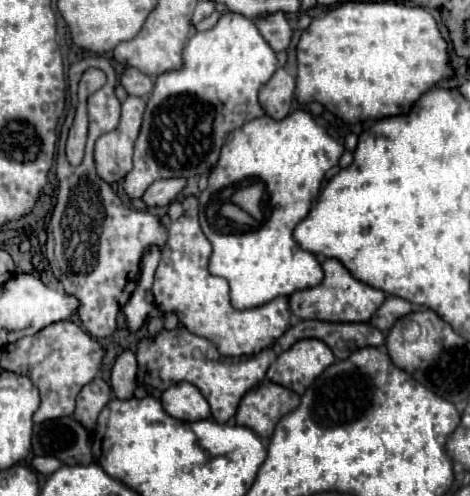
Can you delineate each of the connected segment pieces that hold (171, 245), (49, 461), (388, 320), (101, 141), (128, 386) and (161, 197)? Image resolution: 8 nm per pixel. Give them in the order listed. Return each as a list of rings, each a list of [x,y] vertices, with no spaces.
[[[184,198],[184,214],[168,224],[168,240],[162,250],[162,260],[154,278],[154,298],[160,312],[174,312],[182,326],[186,326],[196,336],[204,336],[216,344],[222,356],[248,356],[258,354],[264,348],[274,346],[274,342],[288,330],[290,312],[286,312],[286,296],[274,298],[268,304],[236,310],[228,298],[228,282],[224,278],[212,276],[208,270],[208,260],[212,246],[204,236],[198,222],[198,198]]]
[[[34,456],[32,458],[32,468],[40,474],[52,474],[60,468],[60,460],[54,460],[54,456]]]
[[[388,296],[384,300],[384,304],[376,310],[376,314],[368,320],[368,324],[378,328],[378,330],[382,330],[382,332],[388,332],[394,326],[394,322],[400,316],[406,316],[408,312],[412,312],[412,304],[410,302],[406,302],[406,300],[398,298],[398,296]]]
[[[128,96],[128,100],[122,104],[120,124],[112,132],[102,134],[96,140],[94,146],[96,172],[108,184],[114,184],[114,180],[124,178],[132,168],[132,148],[140,132],[144,108],[146,102],[142,98]]]
[[[124,350],[112,368],[112,390],[118,398],[128,400],[134,396],[134,386],[136,386],[136,372],[138,372],[138,362],[136,354],[132,350]]]
[[[170,178],[170,180],[156,180],[154,184],[148,186],[148,190],[142,194],[142,200],[148,208],[152,206],[168,206],[178,192],[186,186],[186,180]]]

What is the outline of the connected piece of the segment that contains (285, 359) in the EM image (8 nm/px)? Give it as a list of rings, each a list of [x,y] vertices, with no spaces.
[[[298,340],[276,358],[268,370],[268,378],[302,396],[332,362],[334,354],[322,340]]]

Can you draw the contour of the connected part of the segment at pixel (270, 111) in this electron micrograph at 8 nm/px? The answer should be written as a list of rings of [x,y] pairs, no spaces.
[[[278,68],[274,72],[274,76],[260,88],[258,94],[258,100],[266,110],[266,116],[270,116],[272,120],[282,120],[290,114],[294,84],[296,80],[284,68]]]

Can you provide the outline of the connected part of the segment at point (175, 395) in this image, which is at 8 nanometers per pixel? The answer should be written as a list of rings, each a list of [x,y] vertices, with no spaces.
[[[180,382],[170,386],[162,394],[162,406],[166,408],[166,412],[170,412],[170,416],[178,420],[194,422],[194,420],[210,418],[210,406],[206,398],[190,382]]]

